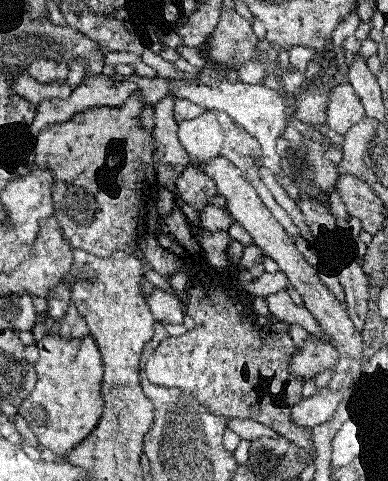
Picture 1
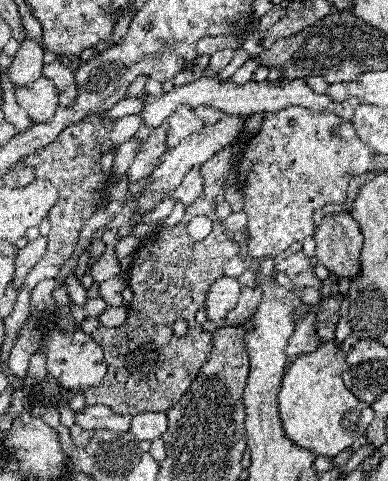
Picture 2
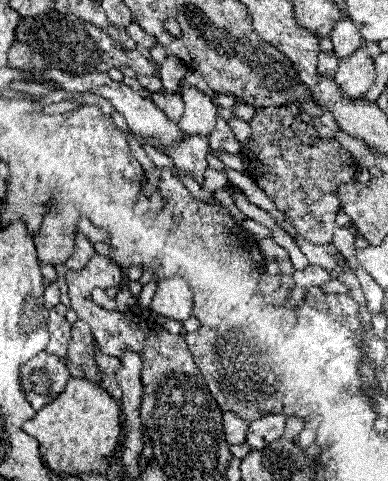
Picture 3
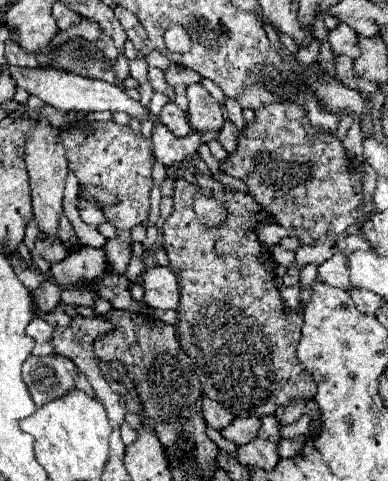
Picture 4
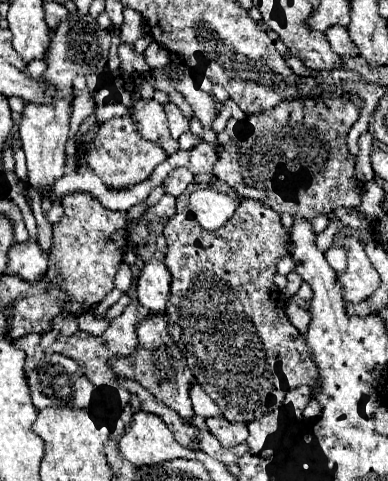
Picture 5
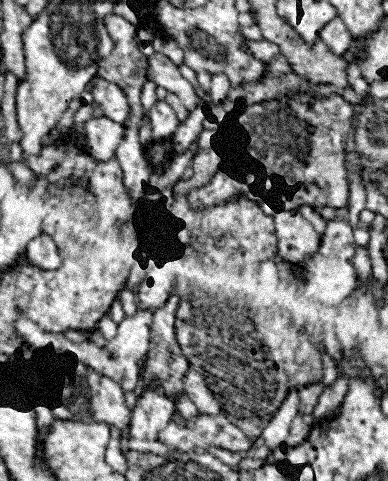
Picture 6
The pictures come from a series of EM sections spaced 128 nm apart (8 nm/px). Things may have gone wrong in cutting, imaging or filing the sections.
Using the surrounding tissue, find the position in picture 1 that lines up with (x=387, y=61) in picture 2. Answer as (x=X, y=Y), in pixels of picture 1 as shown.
(x=0, y=61)

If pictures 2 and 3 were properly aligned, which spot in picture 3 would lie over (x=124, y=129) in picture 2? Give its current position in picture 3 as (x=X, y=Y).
(x=256, y=122)

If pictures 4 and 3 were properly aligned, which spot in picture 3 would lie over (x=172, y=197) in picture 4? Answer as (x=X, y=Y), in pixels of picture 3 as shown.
(x=165, y=191)

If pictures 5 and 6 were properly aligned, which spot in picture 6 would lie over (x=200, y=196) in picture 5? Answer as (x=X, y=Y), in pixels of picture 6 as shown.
(x=191, y=192)

